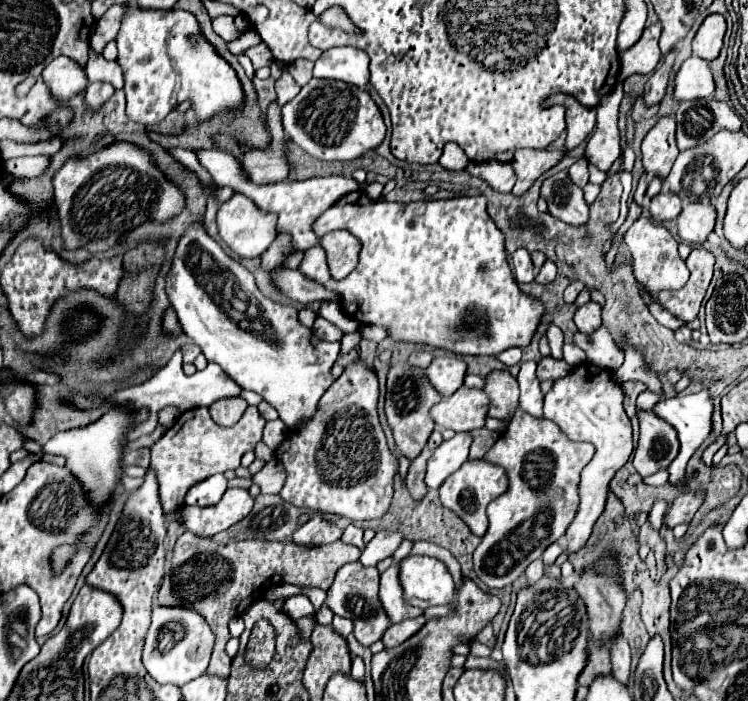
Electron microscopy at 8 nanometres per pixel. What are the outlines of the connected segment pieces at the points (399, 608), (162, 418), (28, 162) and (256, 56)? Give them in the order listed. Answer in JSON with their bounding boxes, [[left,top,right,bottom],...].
[[379,562,423,622],[159,408,179,428],[5,156,51,178],[243,42,273,70]]

